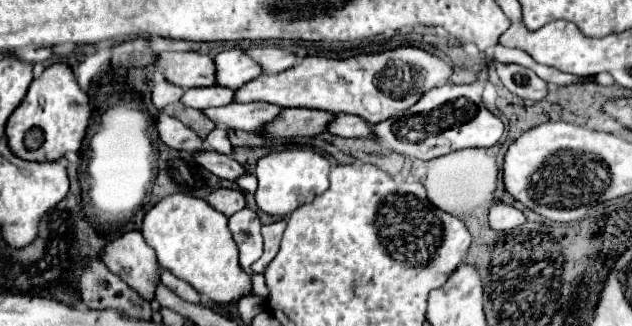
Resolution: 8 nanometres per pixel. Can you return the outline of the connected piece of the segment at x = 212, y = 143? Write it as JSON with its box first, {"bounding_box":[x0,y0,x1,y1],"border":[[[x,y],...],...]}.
{"bounding_box":[205,127,233,155],"border":[[[215,127],[215,129],[207,135],[205,143],[207,143],[213,151],[221,151],[221,153],[225,153],[225,155],[229,155],[229,153],[233,151],[231,141],[229,141],[229,135],[227,135],[227,131],[225,131],[223,127]]]}

